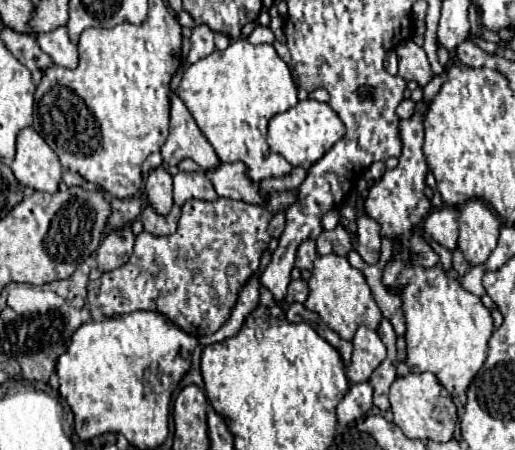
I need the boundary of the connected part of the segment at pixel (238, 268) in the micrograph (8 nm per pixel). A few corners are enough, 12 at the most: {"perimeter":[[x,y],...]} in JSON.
{"perimeter":[[182,205],[88,283],[104,317],[164,313],[194,337],[228,321],[272,213]]}

